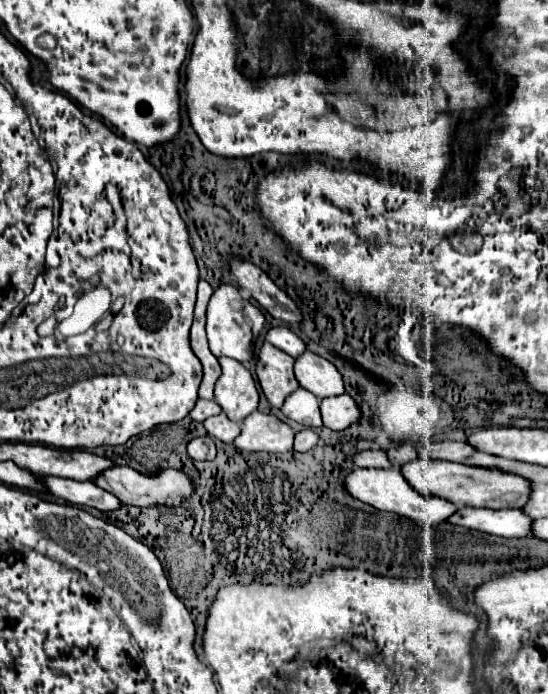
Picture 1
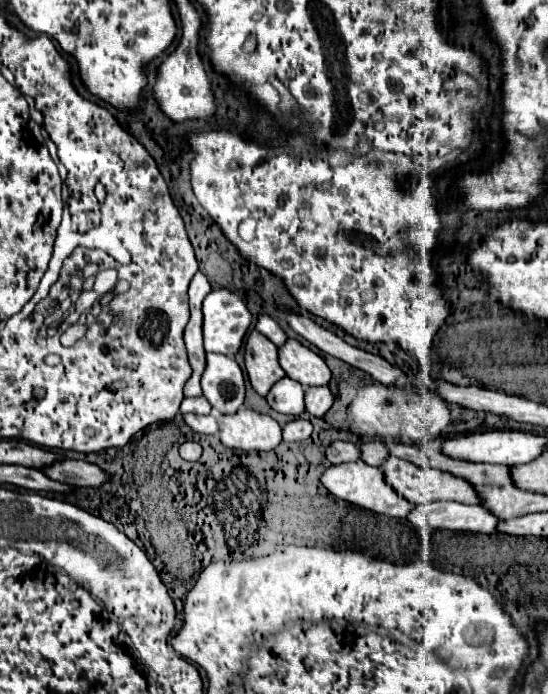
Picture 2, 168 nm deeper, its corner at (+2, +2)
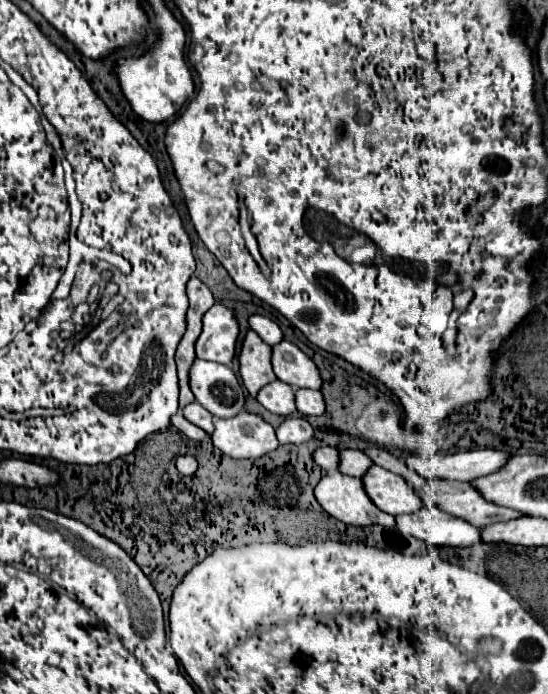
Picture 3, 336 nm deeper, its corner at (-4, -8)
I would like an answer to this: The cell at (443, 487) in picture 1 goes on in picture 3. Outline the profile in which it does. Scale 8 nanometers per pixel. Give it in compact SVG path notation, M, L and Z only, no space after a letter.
M371 466L363 474L361 482L373 504L391 516L411 514L423 506L419 504L419 496L407 488L407 482L393 472L387 472L385 468Z

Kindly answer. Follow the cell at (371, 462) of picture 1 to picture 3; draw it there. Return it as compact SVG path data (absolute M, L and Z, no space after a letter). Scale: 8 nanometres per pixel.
M323 446L323 448L317 448L311 456L313 456L315 464L321 466L323 470L327 470L327 472L335 472L335 460L339 460L339 450L337 450L337 448Z

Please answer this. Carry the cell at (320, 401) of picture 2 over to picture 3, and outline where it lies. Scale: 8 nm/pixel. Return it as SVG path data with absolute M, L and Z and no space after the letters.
M297 390L295 392L295 406L297 412L301 412L303 416L321 416L325 412L325 402L319 390Z

